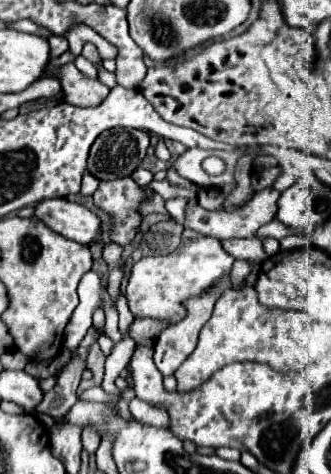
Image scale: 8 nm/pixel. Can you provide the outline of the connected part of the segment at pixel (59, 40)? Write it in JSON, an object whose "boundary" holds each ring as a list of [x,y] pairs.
{"boundary":[[[51,36],[51,38],[49,38],[49,46],[51,46],[51,56],[49,56],[49,60],[55,60],[55,58],[59,58],[63,52],[69,50],[67,40],[65,40],[63,36]]]}

